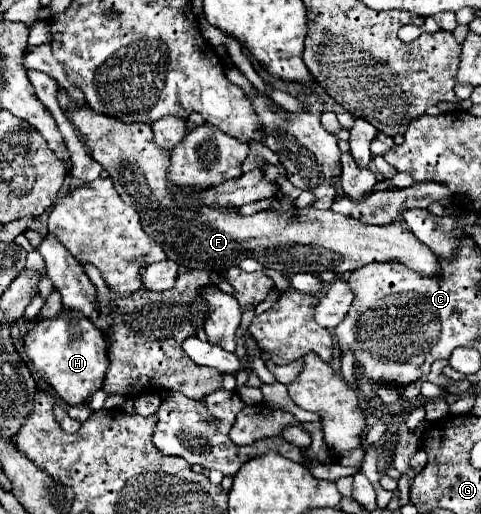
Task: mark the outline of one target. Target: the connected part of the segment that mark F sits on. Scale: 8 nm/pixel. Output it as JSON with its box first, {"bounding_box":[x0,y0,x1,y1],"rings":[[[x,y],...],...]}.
{"bounding_box":[57,86,439,276],"rings":[[[61,86],[57,88],[57,102],[71,124],[79,130],[79,136],[91,158],[109,172],[119,196],[135,206],[143,228],[147,228],[151,238],[163,246],[167,258],[179,266],[225,272],[227,268],[237,266],[245,256],[255,254],[255,260],[285,274],[319,274],[325,270],[343,274],[371,262],[401,262],[421,276],[435,276],[439,272],[439,258],[427,246],[423,246],[423,242],[415,240],[415,236],[411,236],[411,232],[401,224],[367,226],[355,218],[317,208],[301,208],[303,220],[267,216],[265,210],[253,216],[239,216],[233,208],[221,208],[219,212],[213,212],[211,208],[175,208],[169,198],[171,190],[191,192],[197,188],[175,188],[167,180],[169,152],[163,152],[155,144],[149,124],[119,122],[113,116],[97,114],[87,104],[73,108],[71,96]]]}

